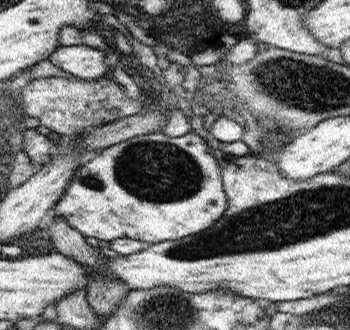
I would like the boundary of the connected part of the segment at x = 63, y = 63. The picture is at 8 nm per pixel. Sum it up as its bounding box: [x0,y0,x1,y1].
[49,46,107,79]

